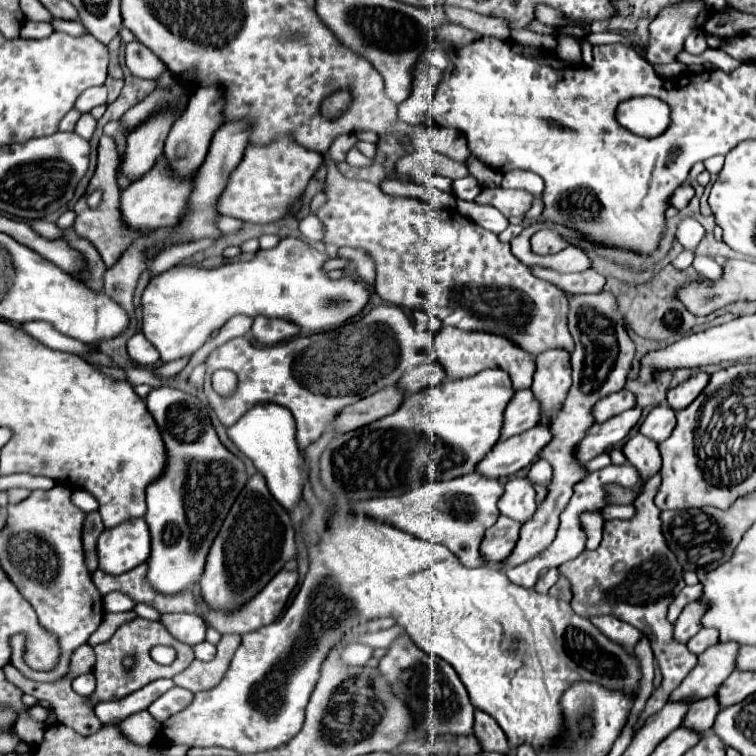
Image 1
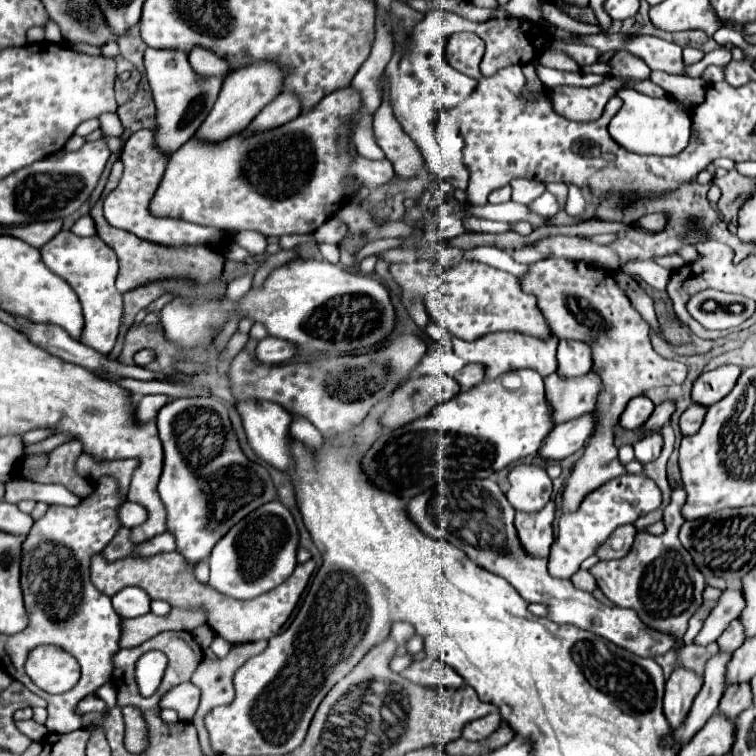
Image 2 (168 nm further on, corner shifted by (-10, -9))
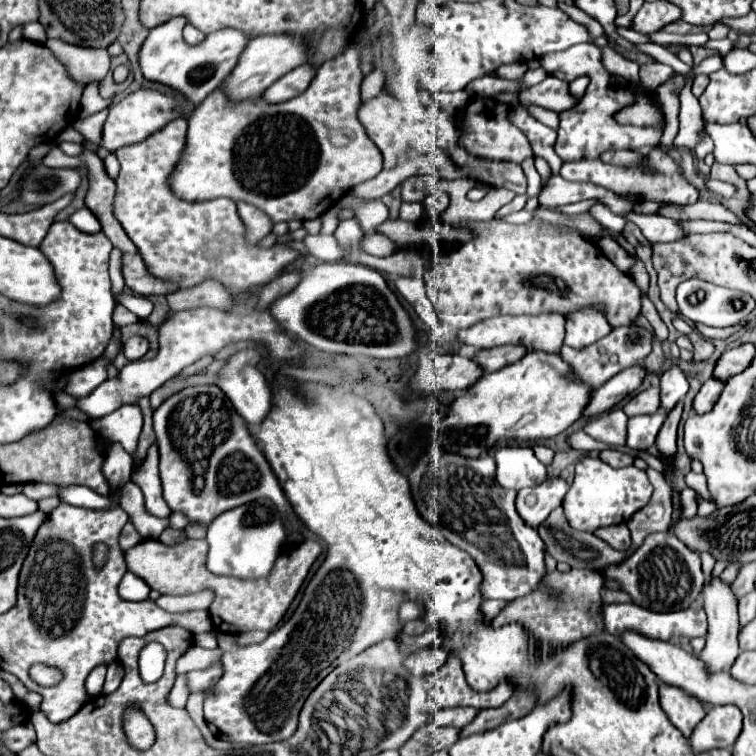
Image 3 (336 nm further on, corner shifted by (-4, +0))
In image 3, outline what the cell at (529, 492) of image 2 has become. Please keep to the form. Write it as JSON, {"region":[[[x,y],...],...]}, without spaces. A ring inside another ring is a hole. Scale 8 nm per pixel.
{"region":[[[507,445],[497,449],[497,481],[507,489],[523,489],[541,483],[547,473],[545,465],[535,457],[531,447]]]}

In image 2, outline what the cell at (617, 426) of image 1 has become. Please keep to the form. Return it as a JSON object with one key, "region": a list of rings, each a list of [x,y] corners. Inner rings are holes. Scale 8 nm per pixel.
{"region":[[[663,402],[663,404],[655,406],[651,418],[645,420],[643,428],[645,428],[645,430],[659,430],[659,428],[669,420],[671,414],[673,414],[673,404],[671,404],[671,402]]]}

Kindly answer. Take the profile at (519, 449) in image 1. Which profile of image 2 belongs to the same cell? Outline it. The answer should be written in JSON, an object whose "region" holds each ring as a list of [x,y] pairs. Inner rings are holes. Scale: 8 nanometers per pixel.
{"region":[[[583,414],[581,418],[557,424],[543,440],[537,456],[541,460],[563,460],[583,448],[585,440],[595,428],[595,416]]]}

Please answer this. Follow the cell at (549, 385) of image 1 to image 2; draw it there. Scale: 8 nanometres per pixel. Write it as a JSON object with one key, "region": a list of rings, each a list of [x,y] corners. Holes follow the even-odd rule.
{"region":[[[559,340],[557,346],[557,374],[567,378],[579,378],[591,370],[591,350],[579,340]]]}

